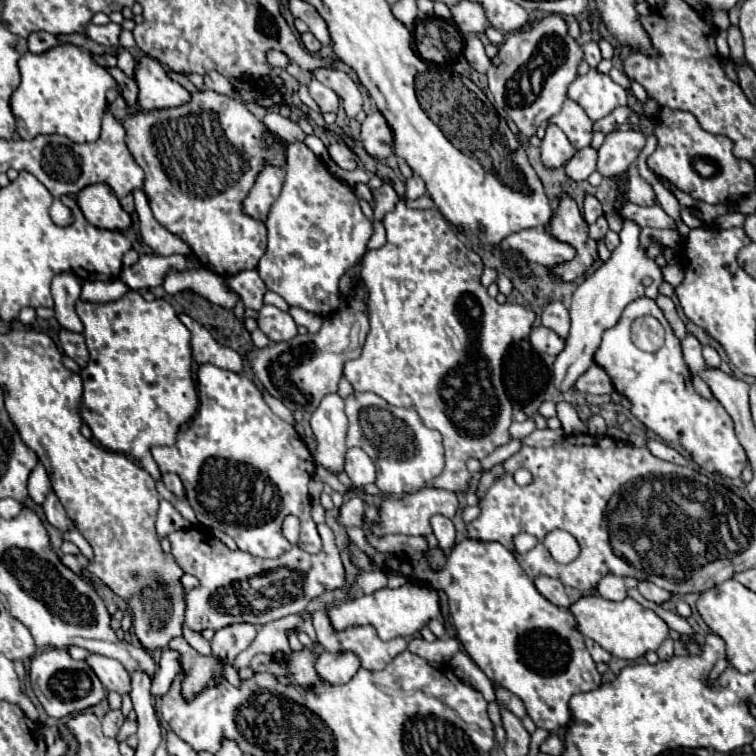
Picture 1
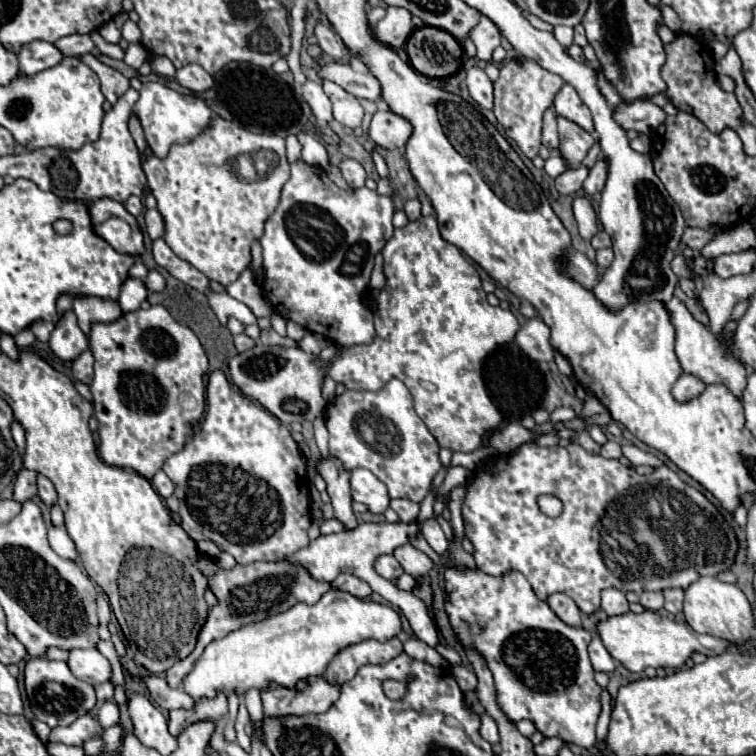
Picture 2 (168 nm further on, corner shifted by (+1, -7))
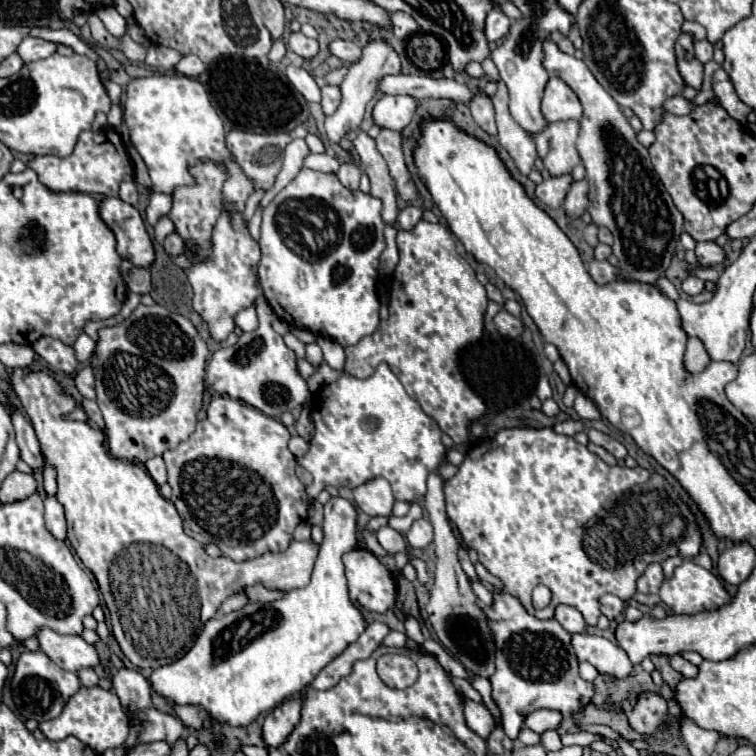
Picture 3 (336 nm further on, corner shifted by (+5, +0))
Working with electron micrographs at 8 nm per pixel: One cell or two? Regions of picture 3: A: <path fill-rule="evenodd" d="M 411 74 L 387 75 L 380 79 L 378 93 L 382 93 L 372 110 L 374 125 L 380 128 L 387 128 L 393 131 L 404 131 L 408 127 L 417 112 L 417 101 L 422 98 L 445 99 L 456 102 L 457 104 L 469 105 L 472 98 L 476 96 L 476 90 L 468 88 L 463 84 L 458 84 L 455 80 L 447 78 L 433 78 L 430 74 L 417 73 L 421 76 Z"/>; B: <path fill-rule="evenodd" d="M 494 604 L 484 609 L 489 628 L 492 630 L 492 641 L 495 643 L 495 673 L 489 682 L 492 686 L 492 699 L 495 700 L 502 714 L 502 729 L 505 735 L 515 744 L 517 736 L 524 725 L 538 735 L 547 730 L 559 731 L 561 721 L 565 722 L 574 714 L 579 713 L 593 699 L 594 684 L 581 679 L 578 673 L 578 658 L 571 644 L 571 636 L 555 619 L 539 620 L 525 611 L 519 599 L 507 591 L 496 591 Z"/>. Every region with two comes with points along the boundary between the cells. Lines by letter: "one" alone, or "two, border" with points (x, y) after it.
A: two, border (382, 94), (402, 93), (416, 99)
B: two, border (565, 719), (557, 709), (541, 708), (532, 711), (523, 720), (524, 724)

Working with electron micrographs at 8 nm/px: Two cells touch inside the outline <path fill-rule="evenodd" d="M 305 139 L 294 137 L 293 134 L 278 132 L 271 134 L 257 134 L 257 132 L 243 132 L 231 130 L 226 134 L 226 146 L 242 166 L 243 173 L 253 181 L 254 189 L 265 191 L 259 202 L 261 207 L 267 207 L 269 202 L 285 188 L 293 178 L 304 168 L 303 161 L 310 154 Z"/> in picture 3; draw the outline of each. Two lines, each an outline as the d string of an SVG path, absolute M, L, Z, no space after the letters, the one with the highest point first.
M231 130L226 134L226 146L242 166L243 173L253 181L254 189L269 190L279 174L285 148L293 134L278 132L257 134Z
M293 136L291 143L285 148L282 167L276 176L273 186L265 191L263 199L259 202L261 207L267 207L269 202L279 194L279 191L285 188L293 178L297 177L301 168L304 168L303 161L310 154L310 149L307 145L305 139Z

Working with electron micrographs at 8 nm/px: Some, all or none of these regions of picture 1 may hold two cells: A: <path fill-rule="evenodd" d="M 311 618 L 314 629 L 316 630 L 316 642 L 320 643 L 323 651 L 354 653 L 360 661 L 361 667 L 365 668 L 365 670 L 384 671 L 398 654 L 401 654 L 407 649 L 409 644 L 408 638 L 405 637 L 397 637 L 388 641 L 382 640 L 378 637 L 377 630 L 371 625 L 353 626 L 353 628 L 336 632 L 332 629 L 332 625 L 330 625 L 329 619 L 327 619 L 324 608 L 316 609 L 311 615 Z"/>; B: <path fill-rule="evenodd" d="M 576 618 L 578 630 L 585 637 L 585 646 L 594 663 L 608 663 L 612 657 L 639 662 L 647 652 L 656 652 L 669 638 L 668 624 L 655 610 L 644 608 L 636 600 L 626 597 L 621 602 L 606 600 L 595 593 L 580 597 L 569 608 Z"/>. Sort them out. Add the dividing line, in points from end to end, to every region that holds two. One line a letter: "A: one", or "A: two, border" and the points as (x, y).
A: one
B: two, border (585, 639), (590, 637), (613, 656)

